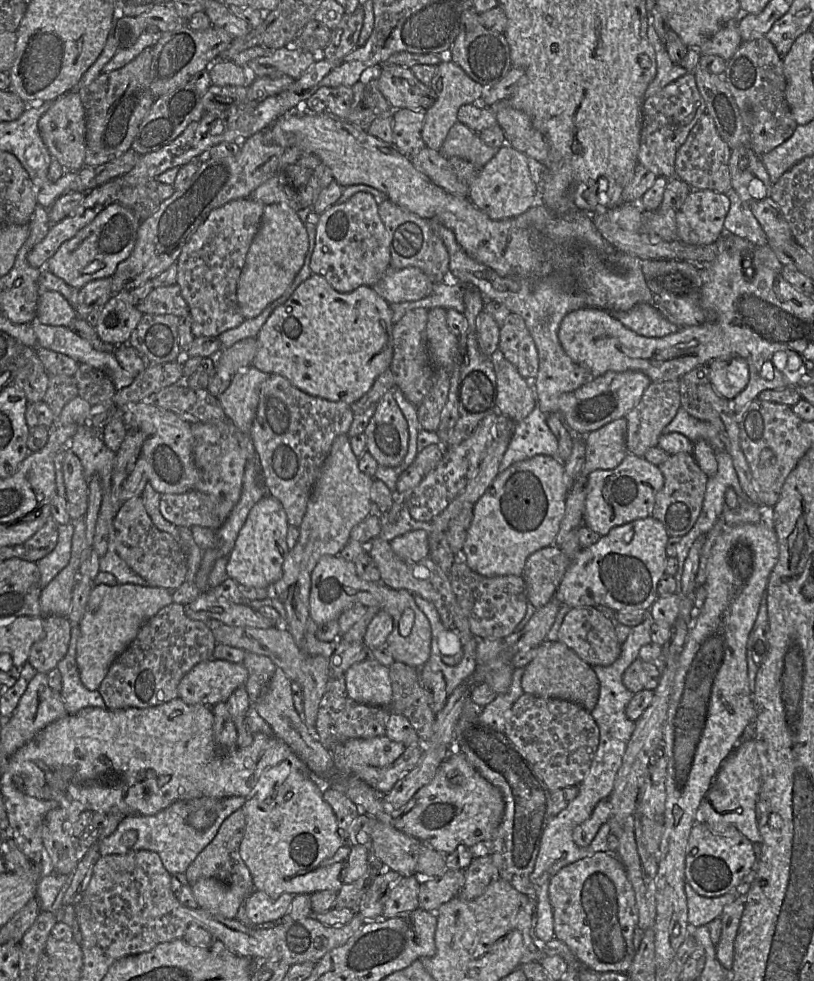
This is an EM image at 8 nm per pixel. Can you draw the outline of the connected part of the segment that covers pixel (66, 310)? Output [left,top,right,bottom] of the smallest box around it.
[36,291,76,327]

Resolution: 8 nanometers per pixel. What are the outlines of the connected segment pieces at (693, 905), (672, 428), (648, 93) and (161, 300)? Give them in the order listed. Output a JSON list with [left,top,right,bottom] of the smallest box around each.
[[684,882,738,927],[664,407,724,452],[645,13,689,99],[136,286,190,317]]

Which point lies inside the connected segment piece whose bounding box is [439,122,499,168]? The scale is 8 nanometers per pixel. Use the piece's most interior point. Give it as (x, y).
(462, 142)

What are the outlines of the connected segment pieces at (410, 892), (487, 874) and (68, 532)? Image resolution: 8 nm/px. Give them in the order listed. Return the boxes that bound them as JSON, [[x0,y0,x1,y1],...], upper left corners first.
[[381,876,420,918],[457,855,500,901],[37,523,72,590]]

